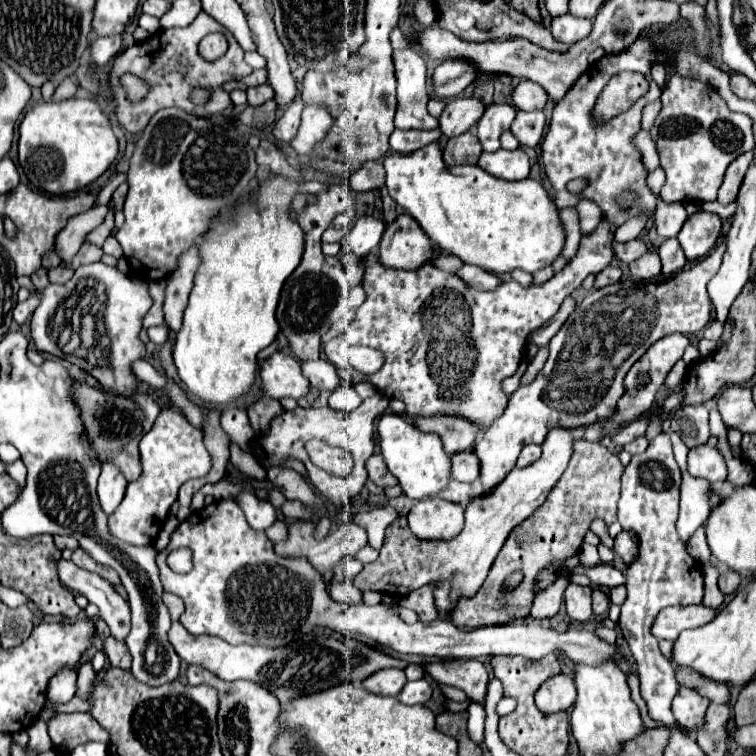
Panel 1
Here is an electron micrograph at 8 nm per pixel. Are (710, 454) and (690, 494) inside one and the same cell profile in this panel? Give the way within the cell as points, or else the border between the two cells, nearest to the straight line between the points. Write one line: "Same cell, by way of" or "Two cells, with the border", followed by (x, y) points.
Two cells, with the border (690, 449), (688, 453), (688, 471), (689, 474), (691, 474), (691, 476), (707, 479), (711, 482), (723, 482), (727, 479)

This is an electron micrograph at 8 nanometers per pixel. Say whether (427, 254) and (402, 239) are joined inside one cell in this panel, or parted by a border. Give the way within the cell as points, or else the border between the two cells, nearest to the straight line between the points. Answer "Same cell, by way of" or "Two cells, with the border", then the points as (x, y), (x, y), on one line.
Same cell, by way of (410, 237)

